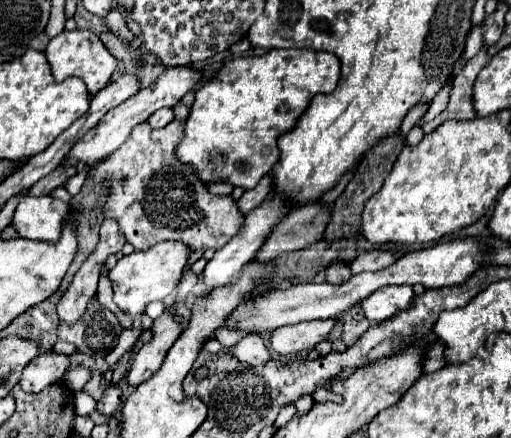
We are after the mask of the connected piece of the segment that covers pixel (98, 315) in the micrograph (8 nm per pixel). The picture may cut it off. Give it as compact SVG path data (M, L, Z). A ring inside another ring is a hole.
M92 297L88 301L88 307L80 317L80 323L58 325L58 337L62 341L74 343L82 353L106 355L108 349L116 347L120 333L122 327L116 315L108 307L104 307L98 301L98 297Z

